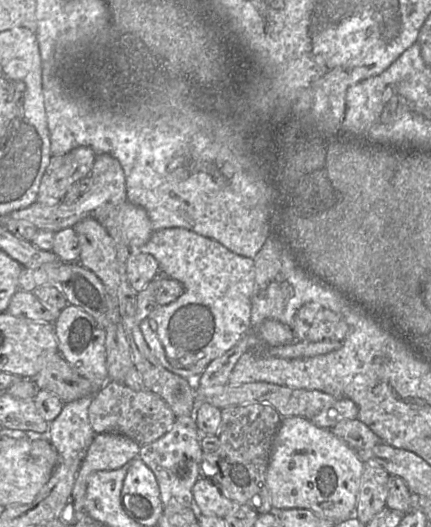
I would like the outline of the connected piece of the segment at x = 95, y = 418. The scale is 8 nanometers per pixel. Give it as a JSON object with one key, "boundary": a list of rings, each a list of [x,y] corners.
{"boundary":[[[107,381],[92,396],[88,407],[88,417],[96,434],[121,434],[136,441],[141,446],[148,445],[166,434],[177,417],[167,403],[150,391],[137,392],[116,381]]]}

